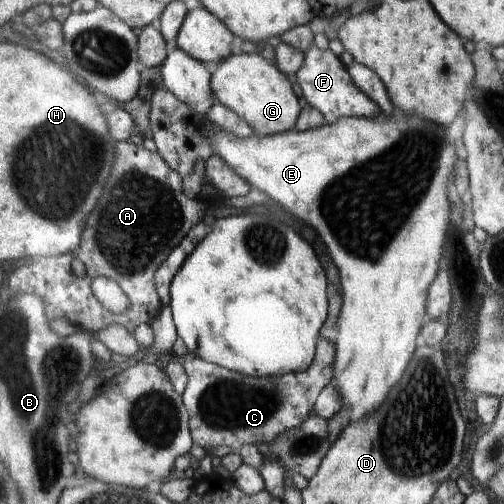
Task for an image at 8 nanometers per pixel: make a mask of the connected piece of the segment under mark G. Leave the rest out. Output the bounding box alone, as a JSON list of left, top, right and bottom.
[211,52,301,137]

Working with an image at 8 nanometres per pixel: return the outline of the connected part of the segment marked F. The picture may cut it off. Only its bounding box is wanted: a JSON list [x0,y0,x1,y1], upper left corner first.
[296,42,382,123]

